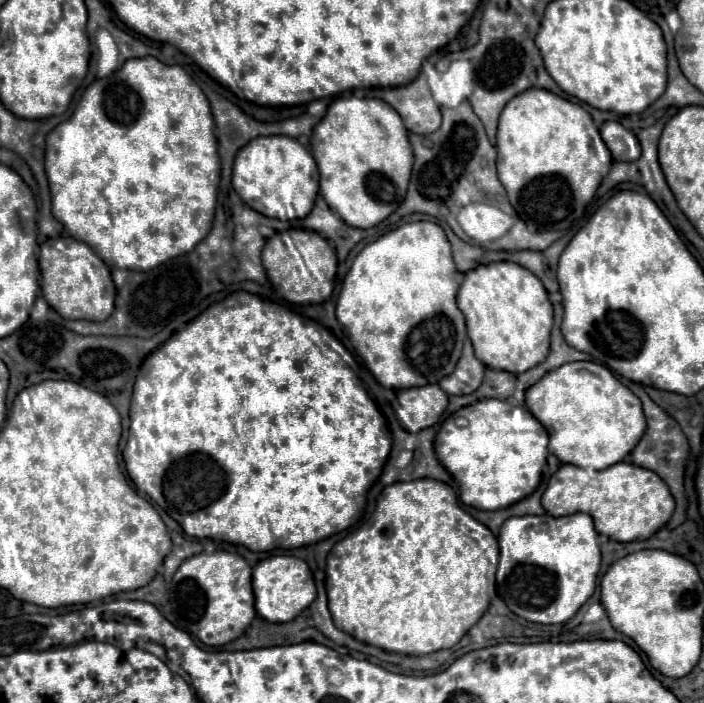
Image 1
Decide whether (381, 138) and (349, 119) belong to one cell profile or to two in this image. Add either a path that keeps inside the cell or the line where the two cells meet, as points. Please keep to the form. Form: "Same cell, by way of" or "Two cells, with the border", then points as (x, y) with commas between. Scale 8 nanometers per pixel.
Same cell, by way of (365, 130)

